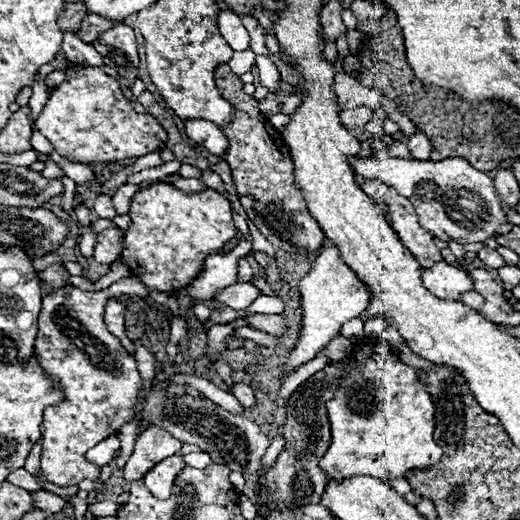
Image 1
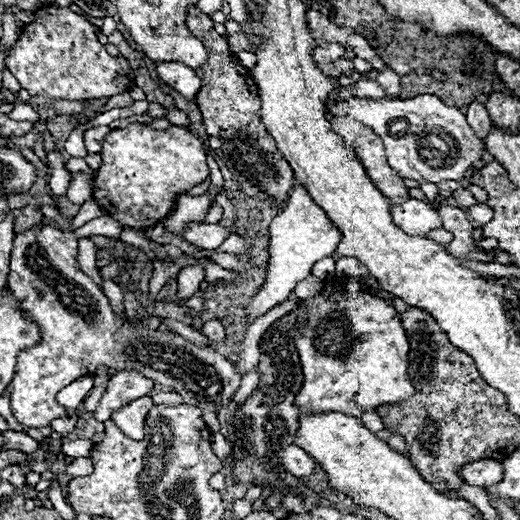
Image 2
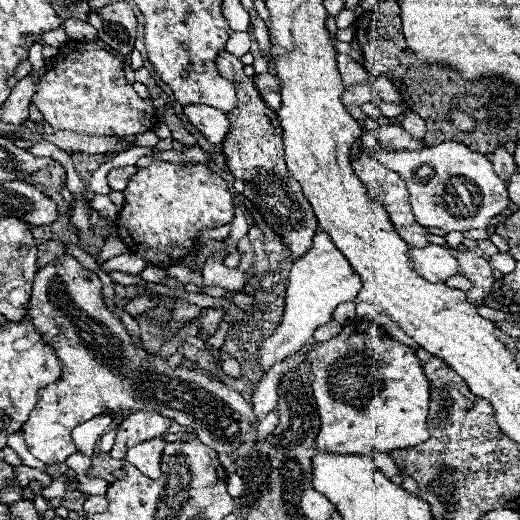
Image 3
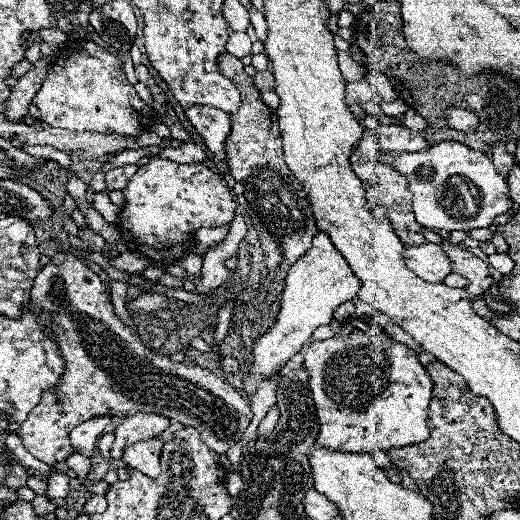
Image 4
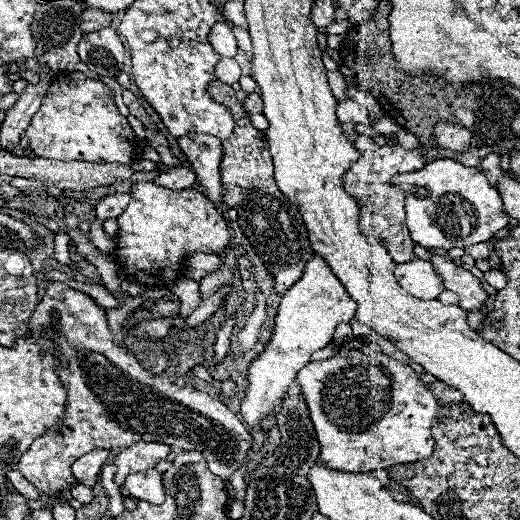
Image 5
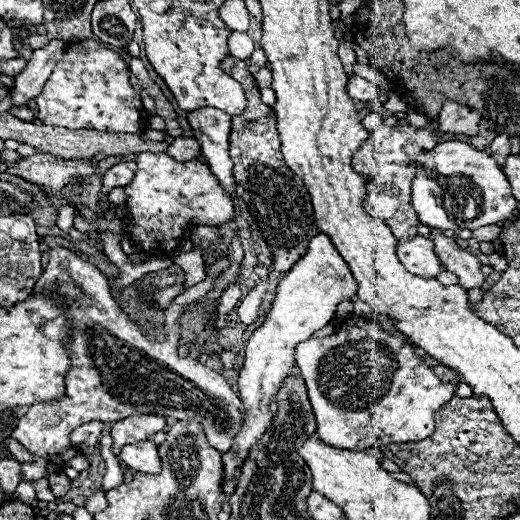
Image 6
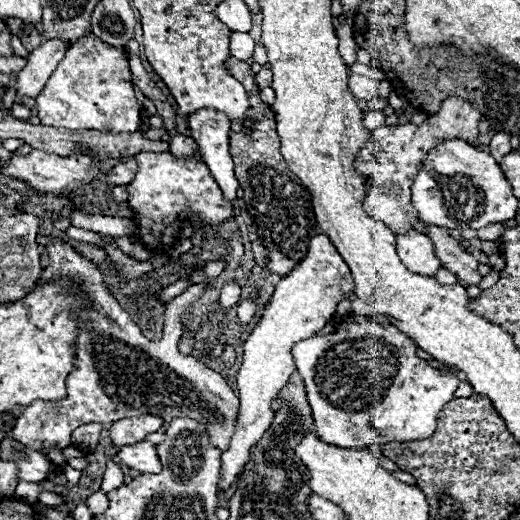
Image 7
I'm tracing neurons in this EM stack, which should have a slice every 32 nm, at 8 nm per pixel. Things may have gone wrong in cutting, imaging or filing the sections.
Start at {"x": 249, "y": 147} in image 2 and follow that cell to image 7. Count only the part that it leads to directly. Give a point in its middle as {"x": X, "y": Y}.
{"x": 280, "y": 203}

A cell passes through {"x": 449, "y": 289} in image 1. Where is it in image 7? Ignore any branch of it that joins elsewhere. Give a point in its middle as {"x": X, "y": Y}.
{"x": 415, "y": 250}

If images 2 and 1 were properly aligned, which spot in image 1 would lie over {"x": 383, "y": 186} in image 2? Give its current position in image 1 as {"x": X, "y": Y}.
{"x": 411, "y": 247}

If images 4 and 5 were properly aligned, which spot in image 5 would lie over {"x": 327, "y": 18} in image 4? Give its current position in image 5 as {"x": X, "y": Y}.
{"x": 315, "y": 41}

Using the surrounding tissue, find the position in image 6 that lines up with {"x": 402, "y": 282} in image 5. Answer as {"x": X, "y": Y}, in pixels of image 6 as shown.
{"x": 406, "y": 262}

